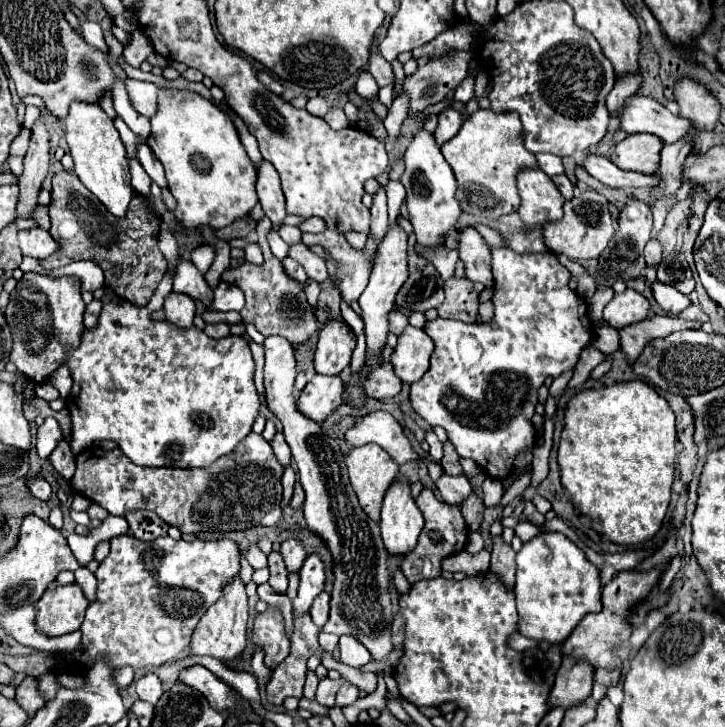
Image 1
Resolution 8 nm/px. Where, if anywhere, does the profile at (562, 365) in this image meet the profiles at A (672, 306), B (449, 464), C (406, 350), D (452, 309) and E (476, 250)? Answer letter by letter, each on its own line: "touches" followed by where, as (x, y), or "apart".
A: apart
B: touches (454, 447)
C: touches (430, 356)
D: touches (457, 319)
E: touches (490, 268)

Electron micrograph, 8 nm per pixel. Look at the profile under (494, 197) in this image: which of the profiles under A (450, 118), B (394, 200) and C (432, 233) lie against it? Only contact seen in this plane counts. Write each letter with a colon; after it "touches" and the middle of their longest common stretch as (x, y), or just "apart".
A: touches (454, 136)
B: apart
C: touches (455, 178)

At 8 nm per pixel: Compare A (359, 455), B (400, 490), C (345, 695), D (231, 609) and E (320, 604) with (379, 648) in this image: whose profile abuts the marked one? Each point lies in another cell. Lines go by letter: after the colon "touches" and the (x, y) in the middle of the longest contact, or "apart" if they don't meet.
A: touches (355, 492)
B: touches (382, 540)
C: apart
D: apart
E: touches (328, 611)

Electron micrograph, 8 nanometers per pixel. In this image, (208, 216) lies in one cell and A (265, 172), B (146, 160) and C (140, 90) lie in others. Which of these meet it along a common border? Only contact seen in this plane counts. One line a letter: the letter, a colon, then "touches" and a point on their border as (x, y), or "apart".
A: touches (255, 185)
B: touches (159, 162)
C: touches (156, 104)

